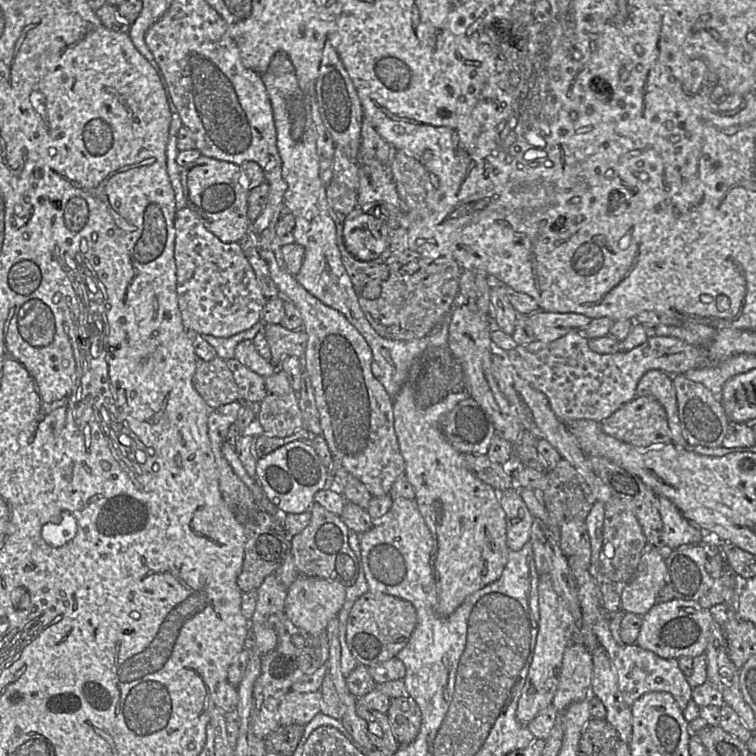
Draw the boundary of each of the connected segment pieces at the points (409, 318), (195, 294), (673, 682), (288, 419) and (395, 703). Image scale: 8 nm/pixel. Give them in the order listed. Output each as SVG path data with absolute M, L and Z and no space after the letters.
M342 239L337 243L359 305L380 336L401 341L423 338L452 310L463 269L452 258L432 258L410 249L396 253L385 248L374 261L360 262L347 251Z
M184 207L176 211L174 219L175 227L175 246L174 246L174 259L176 265L176 278L177 278L177 297L178 307L180 311L181 320L184 328L187 331L194 331L200 335L211 335L216 337L229 337L254 326L261 320L261 311L267 301L261 292L256 276L246 257L244 256L239 243L225 243L220 241L216 236L209 232L200 219L194 214L189 207Z
M604 612L593 627L593 633L599 644L609 657L616 675L619 691L625 703L631 706L641 696L652 692L670 693L681 710L684 710L692 699L693 687L679 668L677 659L664 659L651 651L645 650L636 644L618 644L612 637Z
M276 370L264 380L266 395L257 404L257 420L263 435L286 437L303 428L297 392L291 387L286 373Z
M411 697L391 699L386 715L400 745L409 745L415 740L421 727L421 712Z

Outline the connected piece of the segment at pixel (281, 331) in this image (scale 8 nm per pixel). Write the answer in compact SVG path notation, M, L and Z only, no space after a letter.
M265 324L262 330L271 350L271 363L276 369L287 357L304 357L308 341L304 330L288 330L280 324Z

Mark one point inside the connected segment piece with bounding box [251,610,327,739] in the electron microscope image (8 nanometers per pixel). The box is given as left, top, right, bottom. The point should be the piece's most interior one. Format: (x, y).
(295, 664)

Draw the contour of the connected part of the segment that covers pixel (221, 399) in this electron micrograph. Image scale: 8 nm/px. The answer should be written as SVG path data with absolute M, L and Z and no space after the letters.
M218 356L209 361L197 362L192 383L211 409L237 401L240 397L231 370L226 361Z

